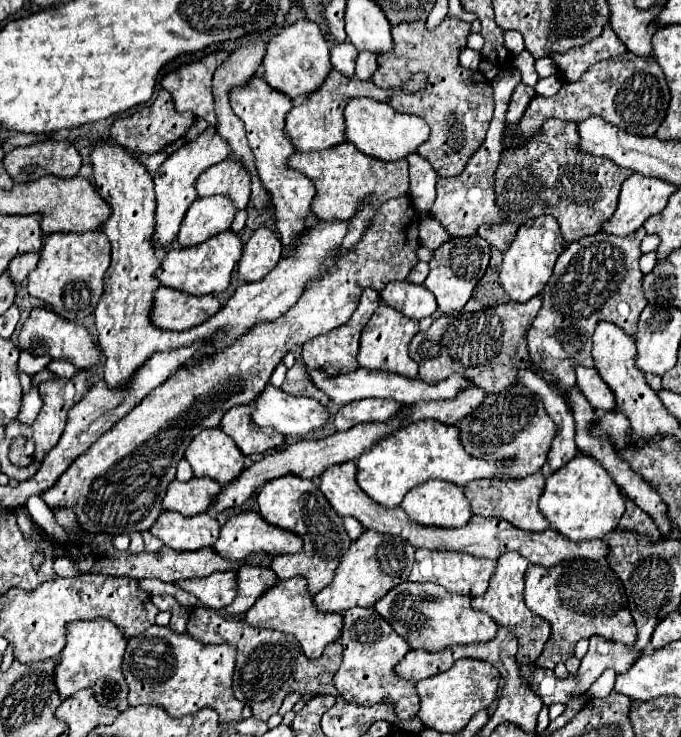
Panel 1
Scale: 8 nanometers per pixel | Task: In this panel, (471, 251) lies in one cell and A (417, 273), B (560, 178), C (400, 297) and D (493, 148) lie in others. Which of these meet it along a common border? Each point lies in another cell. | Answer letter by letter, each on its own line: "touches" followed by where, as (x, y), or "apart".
A: touches (428, 273)
B: touches (484, 239)
C: touches (432, 293)
D: touches (464, 236)

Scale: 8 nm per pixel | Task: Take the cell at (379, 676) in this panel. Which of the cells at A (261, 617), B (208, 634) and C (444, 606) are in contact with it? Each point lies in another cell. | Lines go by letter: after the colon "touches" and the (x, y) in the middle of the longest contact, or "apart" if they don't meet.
A: touches (342, 627)
B: touches (337, 670)
C: touches (391, 627)

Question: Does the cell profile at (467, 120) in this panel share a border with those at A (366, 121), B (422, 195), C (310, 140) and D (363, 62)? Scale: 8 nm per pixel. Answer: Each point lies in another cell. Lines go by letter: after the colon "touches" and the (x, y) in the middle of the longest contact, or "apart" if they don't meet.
A: touches (417, 116)
B: touches (429, 163)
C: touches (383, 88)
D: touches (376, 66)

